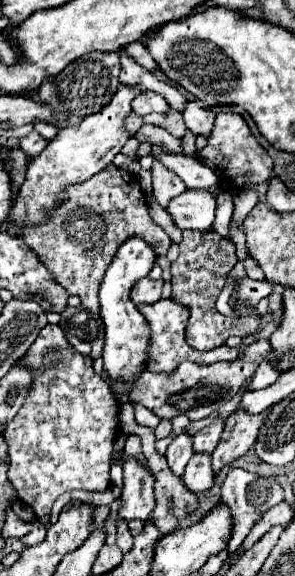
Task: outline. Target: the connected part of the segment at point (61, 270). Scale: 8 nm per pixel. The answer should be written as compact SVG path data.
M113 163L105 167L105 171L93 175L93 179L69 187L69 199L65 199L45 223L27 225L23 229L23 241L41 257L49 271L53 271L55 279L67 289L67 293L81 297L83 307L91 313L99 313L97 287L109 261L117 247L131 235L143 237L157 255L165 255L171 245L167 233L151 219L137 177Z

